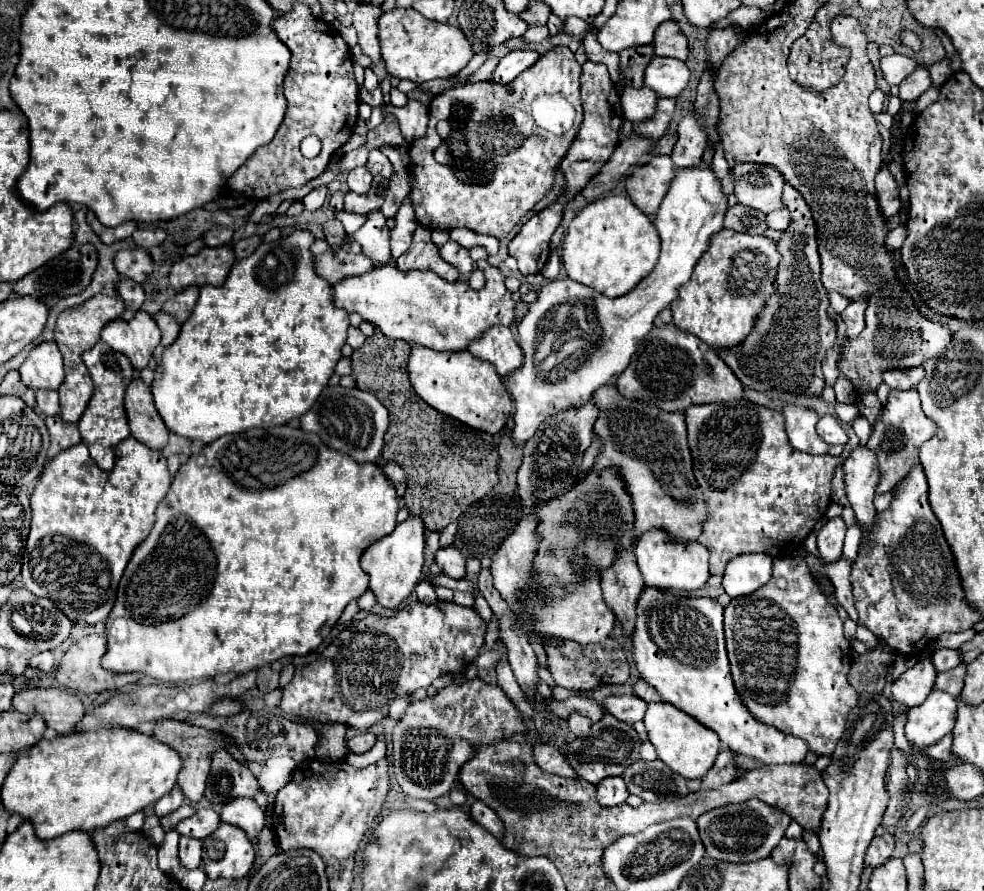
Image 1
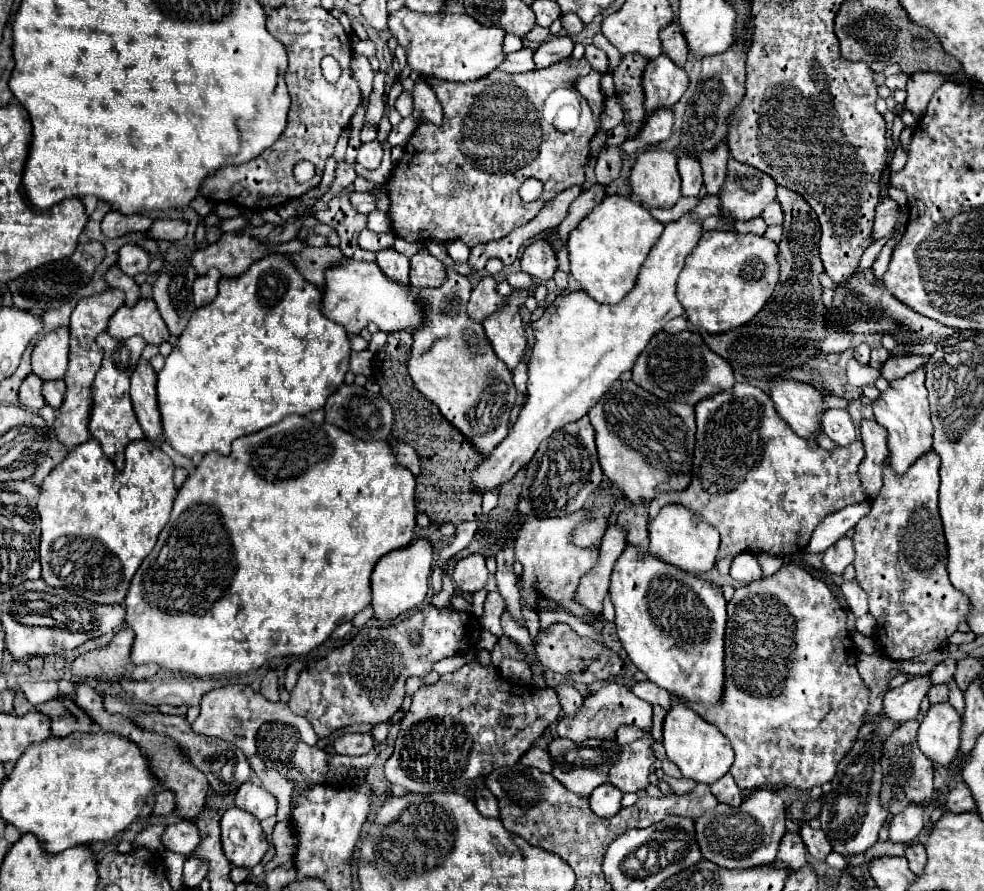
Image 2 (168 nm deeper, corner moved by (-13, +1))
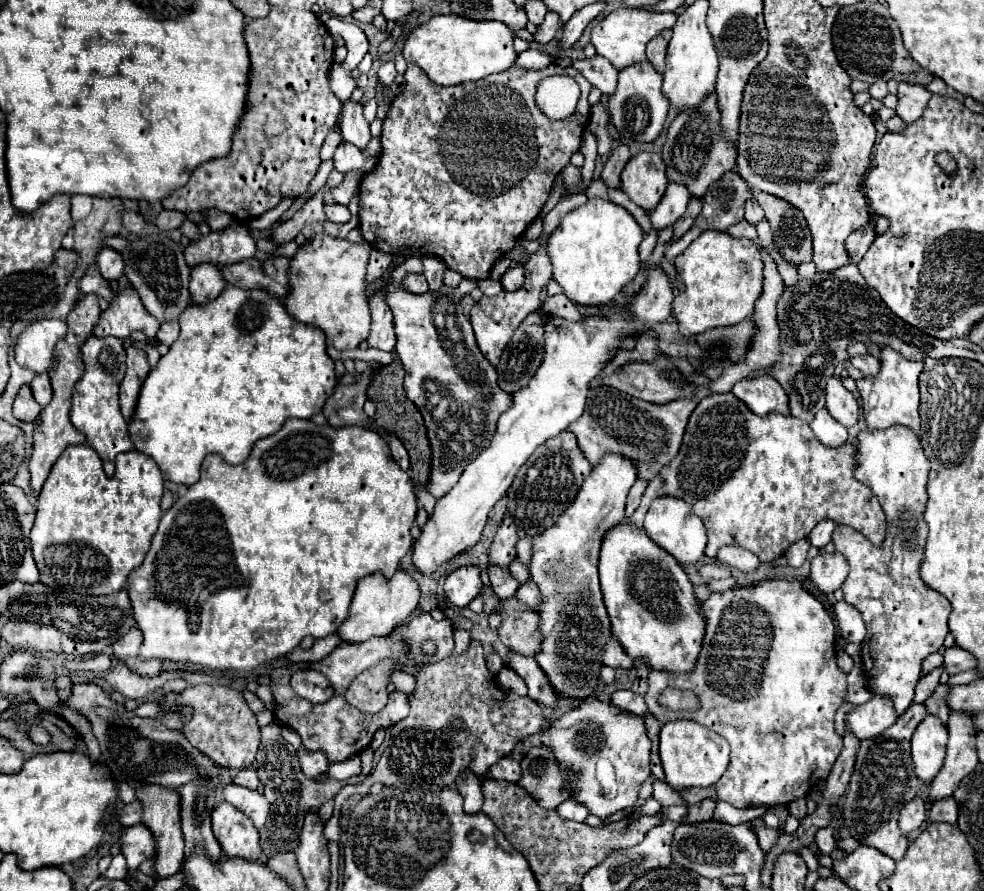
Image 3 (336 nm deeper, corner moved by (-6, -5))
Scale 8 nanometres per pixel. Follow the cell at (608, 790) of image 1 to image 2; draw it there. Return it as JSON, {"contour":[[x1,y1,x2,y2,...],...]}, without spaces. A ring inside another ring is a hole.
{"contour":[[603,784,591,792,589,808,601,818,611,818,611,814,617,814,621,810,621,796,621,790,615,790,611,784]]}

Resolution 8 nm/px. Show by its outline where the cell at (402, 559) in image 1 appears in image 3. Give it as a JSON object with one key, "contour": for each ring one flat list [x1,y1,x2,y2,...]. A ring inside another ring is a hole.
{"contour":[[396,570,392,578,386,578,380,572,364,576,356,586,350,614,338,628,338,634,342,636,344,642,362,642,372,636,388,636,396,624,404,622,416,610,418,600,420,600,420,586,406,570]]}

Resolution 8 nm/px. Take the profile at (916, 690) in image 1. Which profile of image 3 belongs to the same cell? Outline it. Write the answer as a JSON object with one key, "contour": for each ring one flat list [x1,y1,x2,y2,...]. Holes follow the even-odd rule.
{"contour":[[874,696,866,704,860,704,854,712,846,716,848,728,860,738,872,738,880,736,886,728,896,724,898,714,894,710,894,702,888,700,888,696]]}

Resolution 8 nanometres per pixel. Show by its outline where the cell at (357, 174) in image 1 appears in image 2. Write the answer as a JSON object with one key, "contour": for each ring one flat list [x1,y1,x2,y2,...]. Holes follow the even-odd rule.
{"contour":[[373,140,373,142,367,142,367,144,361,144,361,148,359,148,359,156,357,156,357,162,359,162,365,170,375,170,375,168,381,164,381,158,383,158,383,148,381,148,379,140]]}

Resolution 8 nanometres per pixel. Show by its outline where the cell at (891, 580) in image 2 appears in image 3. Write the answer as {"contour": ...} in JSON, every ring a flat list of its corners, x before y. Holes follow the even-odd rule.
{"contour":[[894,426,888,430,864,430,858,434,858,466,856,466,856,480,866,484,874,496,880,500,880,506,886,514,888,530,884,544,880,548,872,546,866,536,856,532,854,528,848,526,838,526,834,530,834,544,836,550,842,552,850,564,848,578,842,584,844,590,844,600,852,606,856,606,866,622,866,638,862,642,862,662,864,662,864,672,868,676,868,686,874,694,880,696,890,696,894,700,896,712,904,714,908,706,914,700,914,686,920,678,920,664,922,660,938,652,938,648,944,644,944,638,948,634,948,616,950,616,950,604,946,596,940,596,938,592,932,592,920,580,920,564,924,560,924,544,928,536,928,524,924,522,924,508,926,508,926,498,928,498,928,458,922,452,920,438,910,432,904,426]]}

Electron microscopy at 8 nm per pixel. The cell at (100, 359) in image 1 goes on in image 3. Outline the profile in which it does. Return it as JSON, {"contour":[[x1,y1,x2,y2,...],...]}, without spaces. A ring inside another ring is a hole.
{"contour":[[90,336,82,346,82,358,86,364,86,372,76,384,76,390,72,396,70,420,74,428,86,436,86,442,100,454,106,476,114,476,116,454,134,450,134,444,128,432,128,422,124,420,120,412,120,402,118,402,118,388,126,372,126,348,118,338]]}

